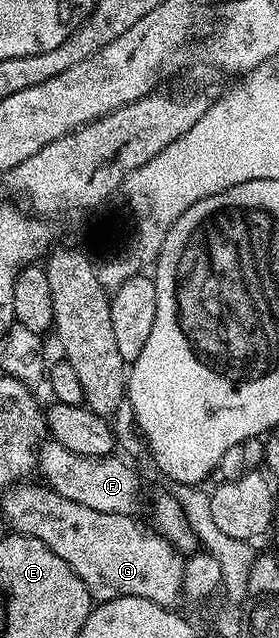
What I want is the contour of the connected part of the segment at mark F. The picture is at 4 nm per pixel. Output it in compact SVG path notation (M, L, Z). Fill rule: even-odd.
M45 440L37 452L37 465L40 473L45 473L44 481L49 489L59 496L67 496L67 500L75 500L75 504L83 504L99 512L133 514L137 497L141 494L141 478L131 463L124 462L129 460L117 457L88 458L79 452L71 452L71 448L63 448L63 444Z

